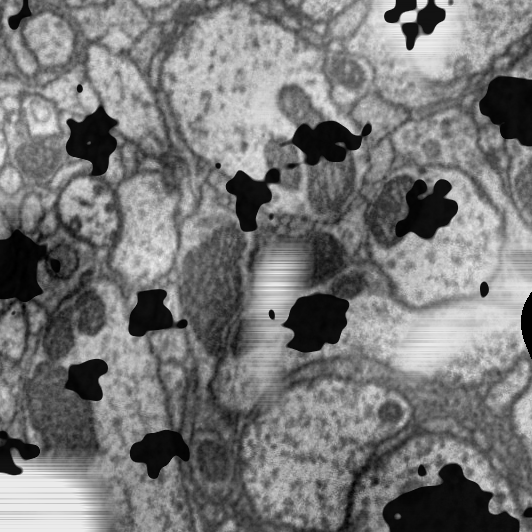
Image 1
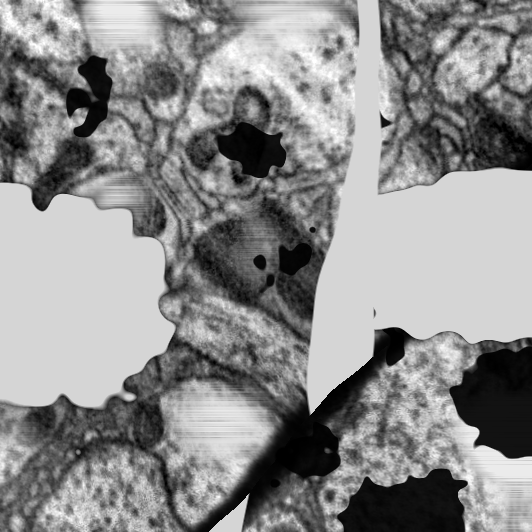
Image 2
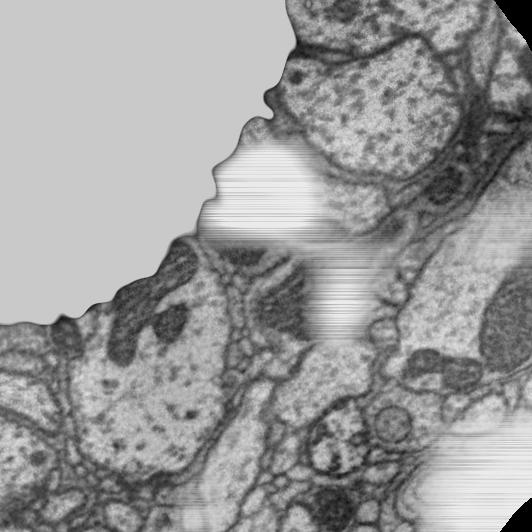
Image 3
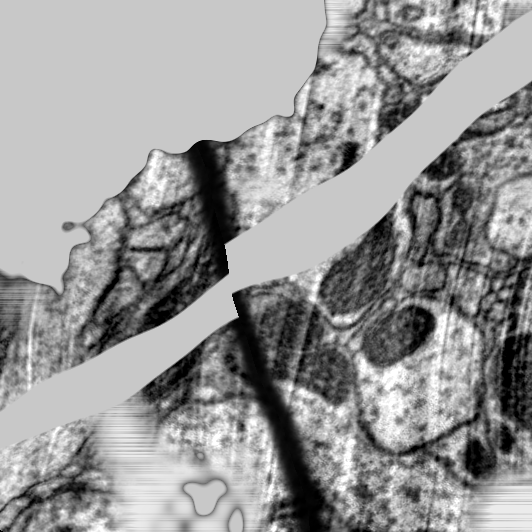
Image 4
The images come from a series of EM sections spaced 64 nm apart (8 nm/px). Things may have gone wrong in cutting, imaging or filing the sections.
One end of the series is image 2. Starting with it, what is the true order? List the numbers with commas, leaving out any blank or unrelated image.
2, 1, 3, 4

